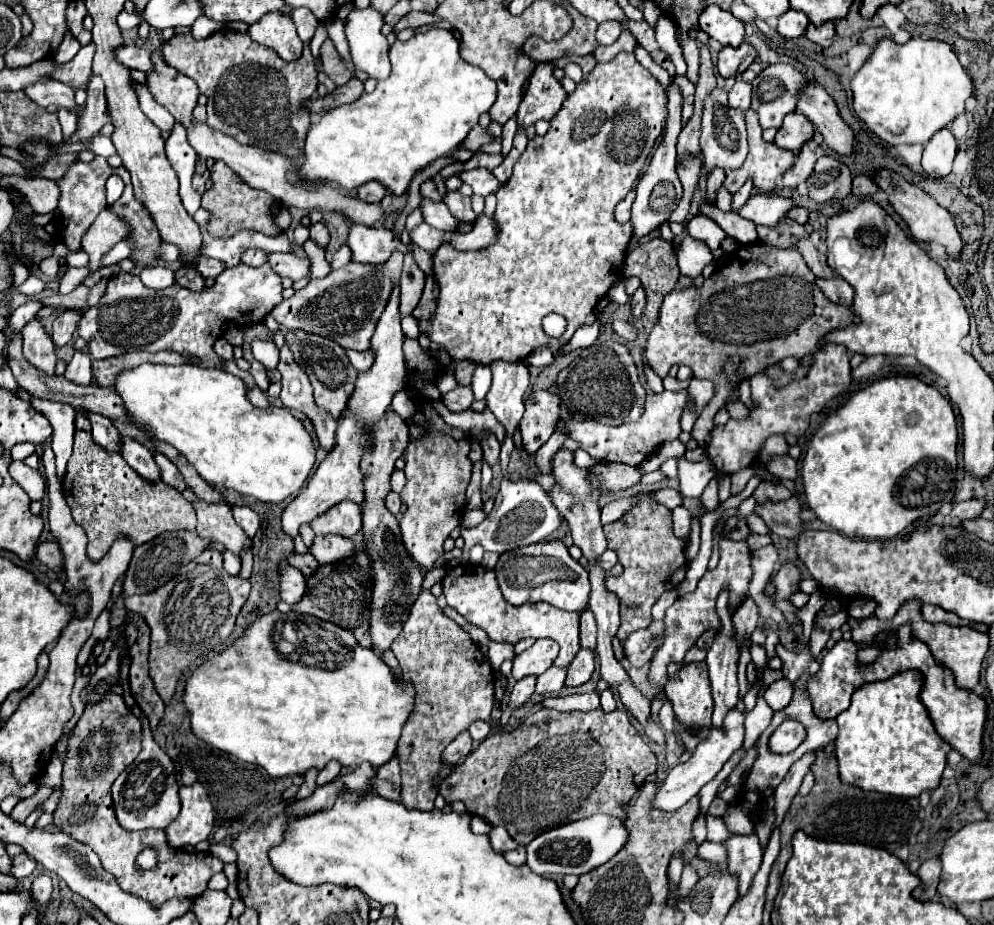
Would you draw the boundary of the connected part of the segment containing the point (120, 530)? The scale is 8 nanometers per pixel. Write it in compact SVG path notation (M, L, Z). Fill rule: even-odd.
M76 422L74 460L68 460L62 480L62 494L72 510L72 518L88 536L88 558L102 560L118 536L126 536L136 546L168 530L194 530L196 514L184 496L164 482L144 482L120 454L108 454L92 440L90 424Z

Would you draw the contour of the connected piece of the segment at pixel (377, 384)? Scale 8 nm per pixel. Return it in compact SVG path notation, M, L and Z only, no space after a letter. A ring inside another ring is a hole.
M394 286L370 340L370 350L374 352L374 364L370 366L370 370L358 372L356 388L348 400L348 406L342 414L342 422L336 430L336 444L320 462L312 478L308 480L306 490L302 490L282 514L282 528L292 538L298 536L298 528L302 524L310 524L312 518L324 514L324 510L332 508L334 504L342 500L352 500L356 504L364 502L366 476L360 468L360 460L364 452L372 448L370 426L374 426L386 414L394 394L406 388L406 362L404 362L402 342L404 342L404 332L400 328L400 286Z

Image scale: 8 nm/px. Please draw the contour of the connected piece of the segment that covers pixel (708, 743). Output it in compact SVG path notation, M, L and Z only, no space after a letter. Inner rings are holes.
M732 710L732 714L728 714L728 718L724 720L724 730L710 728L706 740L700 740L698 748L692 752L692 758L688 762L678 764L676 768L672 768L668 772L664 784L660 784L660 788L652 800L652 806L658 810L664 810L664 812L674 812L680 806L684 806L690 798L694 798L700 792L700 788L706 782L710 782L722 770L724 762L742 746L742 740L744 740L744 714L738 710Z

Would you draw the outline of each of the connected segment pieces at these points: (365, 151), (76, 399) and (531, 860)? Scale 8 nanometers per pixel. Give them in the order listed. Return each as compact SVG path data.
M432 28L406 42L396 40L390 46L390 62L392 74L386 80L380 80L372 94L362 94L352 104L328 110L318 122L310 124L304 142L304 162L286 176L292 186L298 182L334 182L340 188L354 190L370 180L376 180L386 190L400 196L408 190L416 172L460 146L468 132L478 124L480 114L488 112L496 100L496 82L492 82L484 70L462 60L458 54L458 40L448 30Z
M10 332L10 345L8 346L8 366L16 378L16 382L20 384L20 388L24 388L30 396L34 398L42 398L42 400L52 400L52 402L62 402L62 404L70 404L74 410L86 410L86 412L98 412L108 416L110 420L124 420L130 422L128 416L124 416L124 406L120 406L120 400L116 400L116 392L102 386L78 386L70 380L66 380L64 376L48 376L46 372L38 370L36 366L32 366L22 352L22 335L20 332Z
M594 814L582 820L574 820L568 824L560 824L552 830L546 830L544 834L536 836L528 846L528 858L526 864L540 876L548 874L586 874L594 870L596 866L608 862L626 842L628 832L624 824L620 824L618 818L608 814Z

